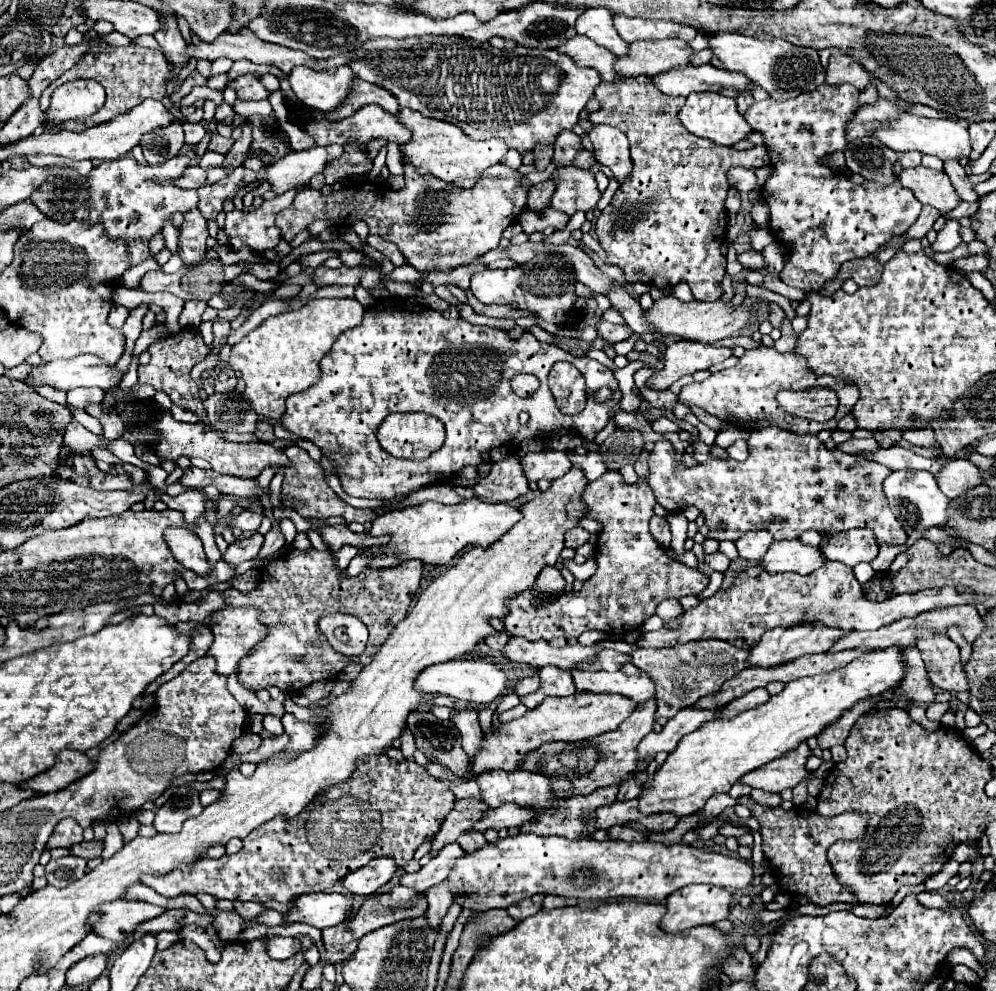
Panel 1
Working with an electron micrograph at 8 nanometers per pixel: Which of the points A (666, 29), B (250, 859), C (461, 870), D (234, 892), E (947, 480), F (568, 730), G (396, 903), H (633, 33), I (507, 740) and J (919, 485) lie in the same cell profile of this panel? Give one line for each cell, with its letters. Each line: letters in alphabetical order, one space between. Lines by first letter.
A H
B D
C
E
F I
G
J

